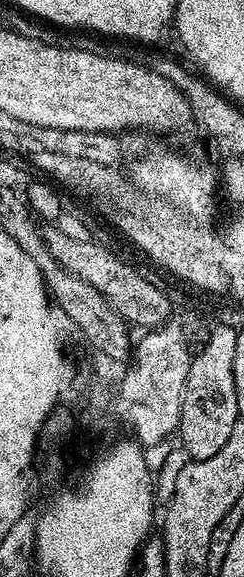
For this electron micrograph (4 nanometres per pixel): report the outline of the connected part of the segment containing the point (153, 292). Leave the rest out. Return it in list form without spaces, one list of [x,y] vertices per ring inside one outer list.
[[[55,224],[45,225],[42,231],[46,247],[57,263],[74,276],[80,277],[98,288],[98,291],[102,292],[102,296],[113,305],[127,323],[133,327],[144,326],[140,328],[150,331],[169,321],[171,314],[168,313],[172,310],[171,300],[146,275],[139,274],[130,263],[123,262],[114,251],[107,250],[100,242],[92,242],[91,237],[73,240]]]

